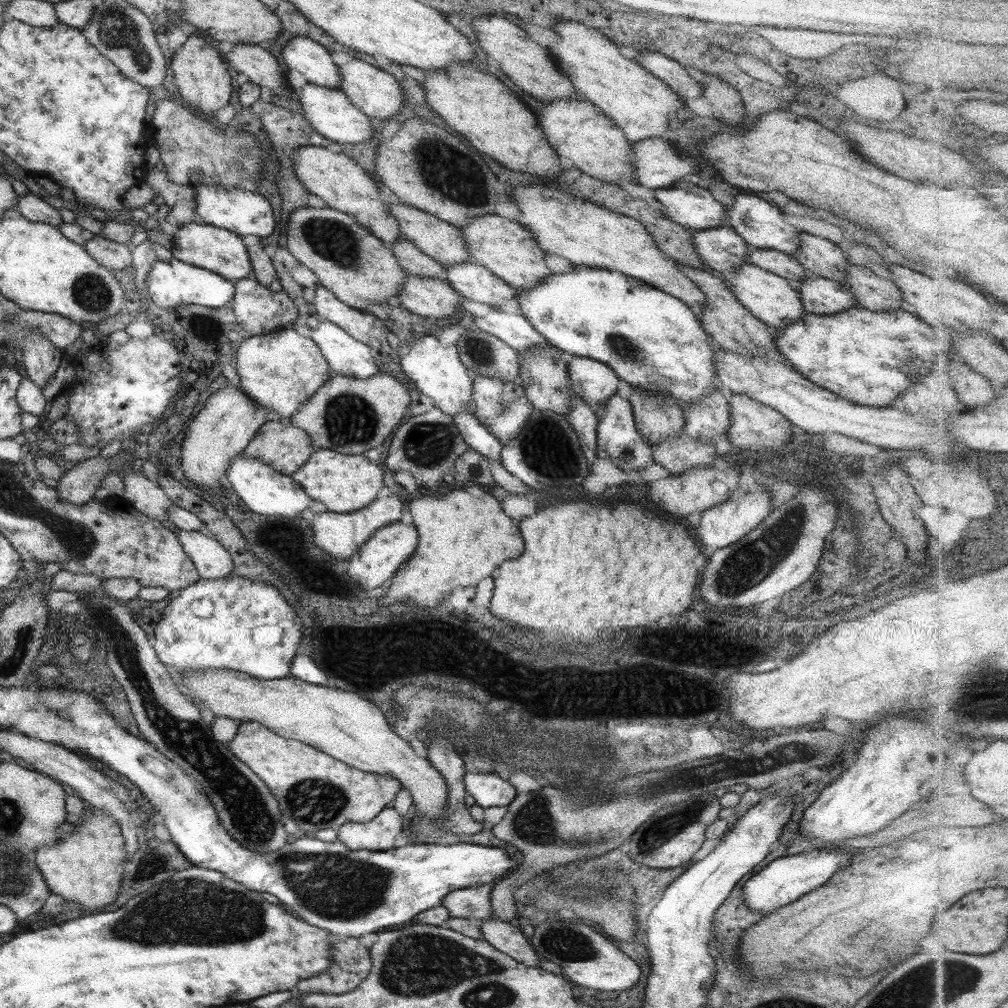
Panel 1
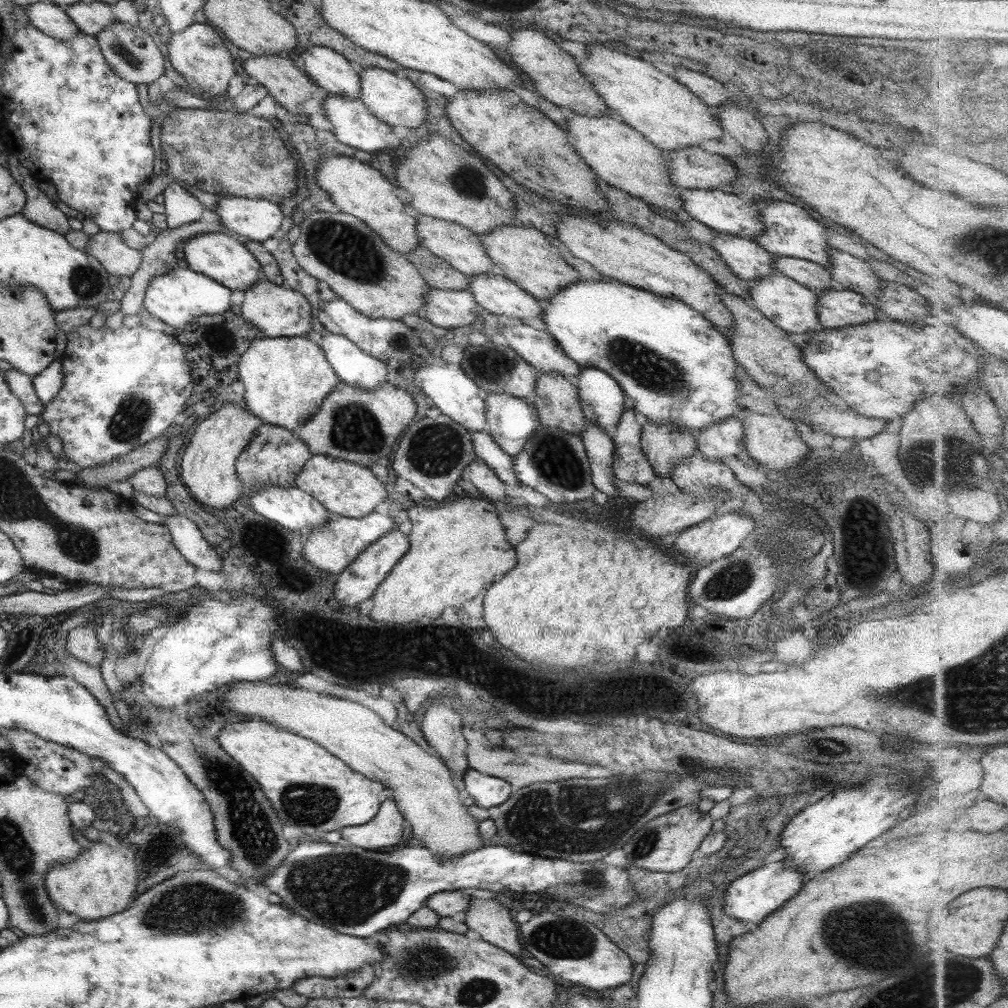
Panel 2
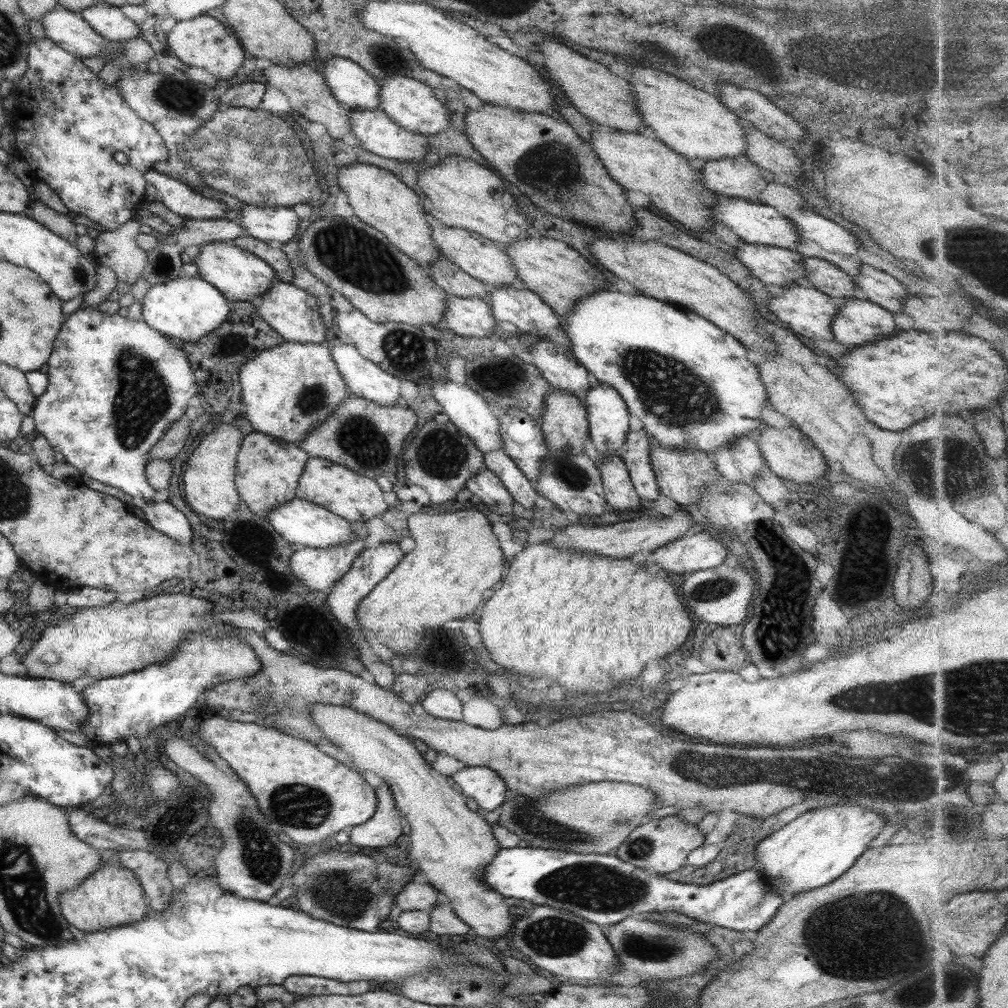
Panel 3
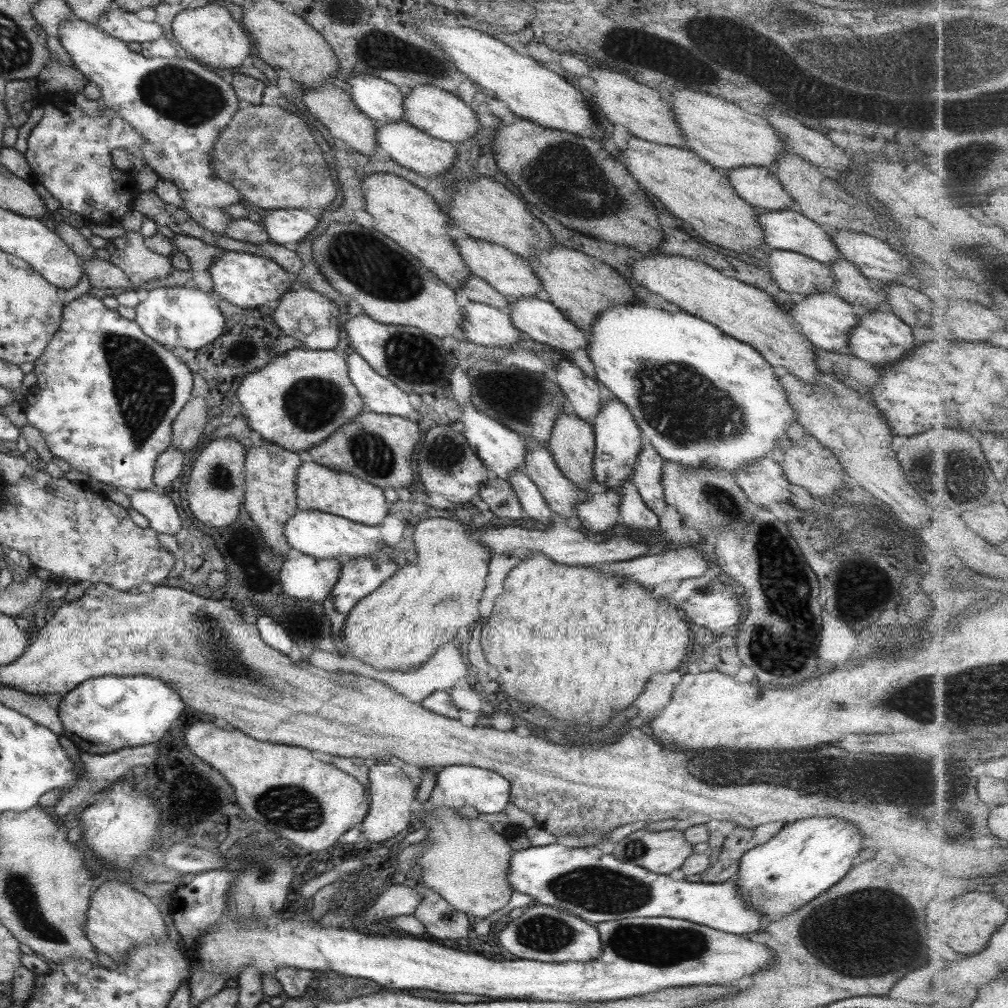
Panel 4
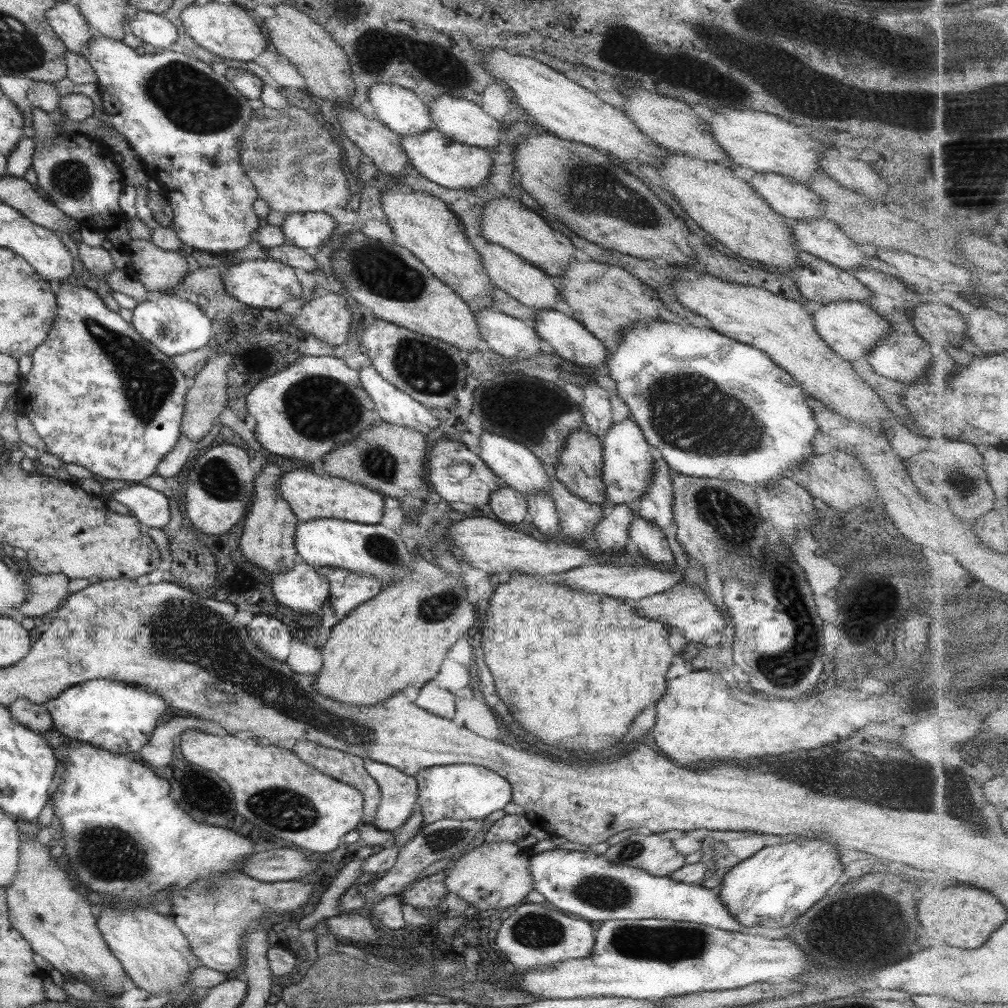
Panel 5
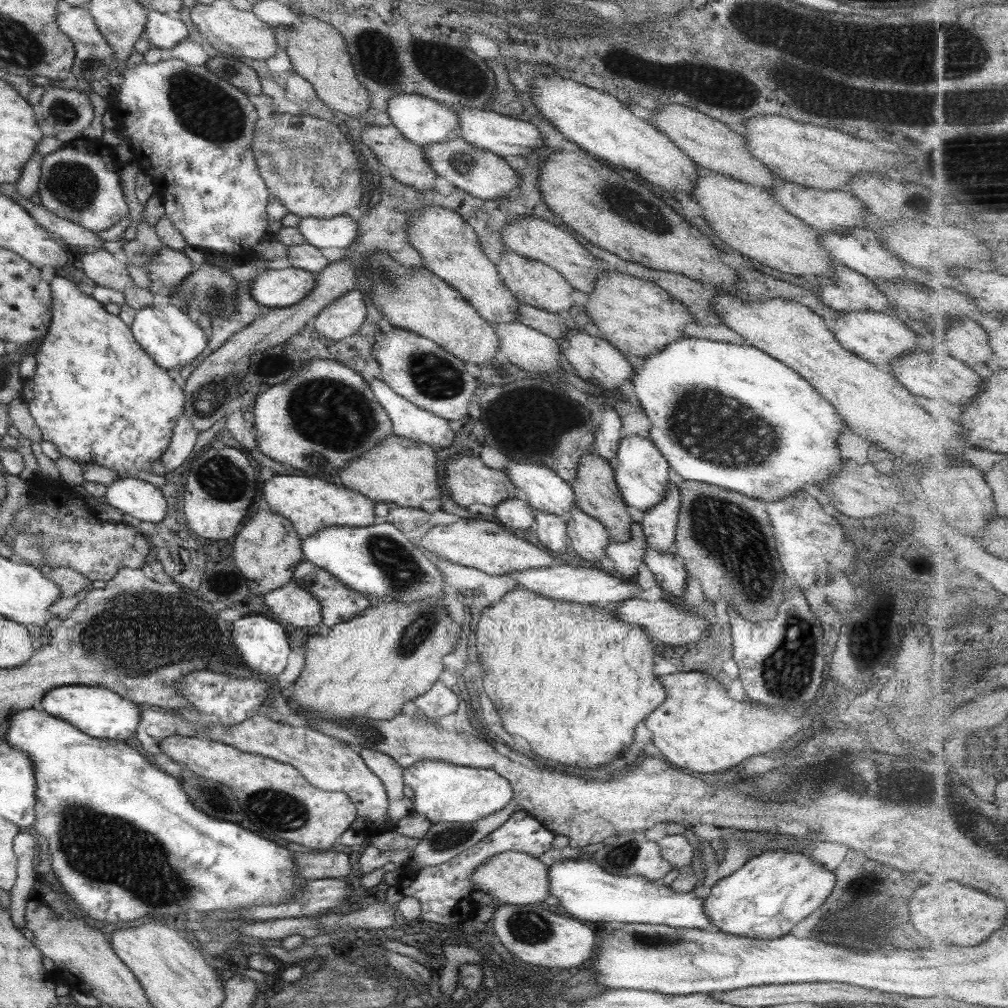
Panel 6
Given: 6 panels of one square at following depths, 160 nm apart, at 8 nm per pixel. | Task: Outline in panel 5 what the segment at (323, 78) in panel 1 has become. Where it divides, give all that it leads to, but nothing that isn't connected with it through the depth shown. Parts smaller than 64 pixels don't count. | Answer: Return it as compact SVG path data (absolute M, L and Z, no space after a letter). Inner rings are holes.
M374 84L368 100L375 108L379 122L401 136L415 136L434 126L428 106L409 89L396 84Z

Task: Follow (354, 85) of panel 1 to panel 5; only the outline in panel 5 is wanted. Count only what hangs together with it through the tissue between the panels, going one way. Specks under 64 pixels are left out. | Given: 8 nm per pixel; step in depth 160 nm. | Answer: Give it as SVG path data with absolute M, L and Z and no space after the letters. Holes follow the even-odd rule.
M438 96L433 102L426 104L434 126L433 129L443 133L452 141L477 148L493 148L504 138L504 124L485 114L483 109L472 101L451 96Z

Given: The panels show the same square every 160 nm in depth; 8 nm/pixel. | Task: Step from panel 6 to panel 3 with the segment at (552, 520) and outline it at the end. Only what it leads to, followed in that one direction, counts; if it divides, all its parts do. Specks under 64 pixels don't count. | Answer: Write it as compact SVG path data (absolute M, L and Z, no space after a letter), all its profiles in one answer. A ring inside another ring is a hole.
M501 449L482 455L484 466L489 469L507 489L512 499L527 510L536 510L535 502L539 496L533 484L523 476L515 463Z

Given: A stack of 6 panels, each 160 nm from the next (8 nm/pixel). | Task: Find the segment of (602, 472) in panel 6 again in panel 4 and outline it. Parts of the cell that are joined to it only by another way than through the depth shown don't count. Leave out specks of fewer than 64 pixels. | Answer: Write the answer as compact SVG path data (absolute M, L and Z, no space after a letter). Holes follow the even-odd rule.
M569 409L559 413L551 429L547 449L561 474L580 488L588 488L592 479L594 434L590 422L577 418Z

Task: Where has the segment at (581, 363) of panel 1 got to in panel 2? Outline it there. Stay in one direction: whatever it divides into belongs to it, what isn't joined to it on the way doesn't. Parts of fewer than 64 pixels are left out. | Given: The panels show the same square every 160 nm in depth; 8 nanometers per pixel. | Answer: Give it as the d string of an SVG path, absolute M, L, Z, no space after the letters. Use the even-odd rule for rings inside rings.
M581 367L573 383L587 422L610 432L618 423L625 396L619 385L601 370Z

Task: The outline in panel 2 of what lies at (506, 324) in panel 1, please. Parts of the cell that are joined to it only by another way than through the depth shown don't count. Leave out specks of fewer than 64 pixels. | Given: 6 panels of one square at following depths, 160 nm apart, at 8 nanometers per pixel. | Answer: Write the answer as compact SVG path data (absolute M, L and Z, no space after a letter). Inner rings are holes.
M529 325L505 326L496 330L505 338L507 347L515 351L538 372L560 372L574 381L581 367L567 356L555 339L547 332L533 329Z

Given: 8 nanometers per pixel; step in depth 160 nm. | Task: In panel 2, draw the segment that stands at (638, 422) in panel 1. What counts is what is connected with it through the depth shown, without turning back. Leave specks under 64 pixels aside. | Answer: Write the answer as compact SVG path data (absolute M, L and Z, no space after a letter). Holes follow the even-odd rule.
M648 420L641 427L640 447L659 478L670 478L670 468L698 450L694 433L667 424L651 424Z

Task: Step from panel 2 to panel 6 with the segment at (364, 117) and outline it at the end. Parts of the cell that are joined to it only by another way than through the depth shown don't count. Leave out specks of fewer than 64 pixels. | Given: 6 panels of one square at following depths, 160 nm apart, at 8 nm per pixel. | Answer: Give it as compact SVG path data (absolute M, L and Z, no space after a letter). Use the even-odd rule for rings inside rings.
M454 138L423 146L426 164L437 177L451 182L455 188L465 191L475 199L491 200L513 195L520 188L520 176L503 161L503 158L482 148L472 147L465 139Z

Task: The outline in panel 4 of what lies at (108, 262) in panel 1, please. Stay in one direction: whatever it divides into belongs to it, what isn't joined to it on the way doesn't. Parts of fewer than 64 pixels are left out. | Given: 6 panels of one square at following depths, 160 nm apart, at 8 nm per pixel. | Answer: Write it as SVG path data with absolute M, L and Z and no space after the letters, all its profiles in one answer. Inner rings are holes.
M125 232L125 236L105 240L104 249L109 253L113 266L121 270L132 289L144 282L167 277L174 269L170 256L161 256L144 246L144 237L139 232Z

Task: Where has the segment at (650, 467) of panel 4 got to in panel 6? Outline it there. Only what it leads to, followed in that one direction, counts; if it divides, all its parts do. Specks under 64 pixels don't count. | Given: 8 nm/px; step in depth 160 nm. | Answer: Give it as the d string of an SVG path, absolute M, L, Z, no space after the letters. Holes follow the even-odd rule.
M669 481L666 497L647 512L643 512L641 527L649 548L661 554L670 552L674 544L679 507L680 492Z

